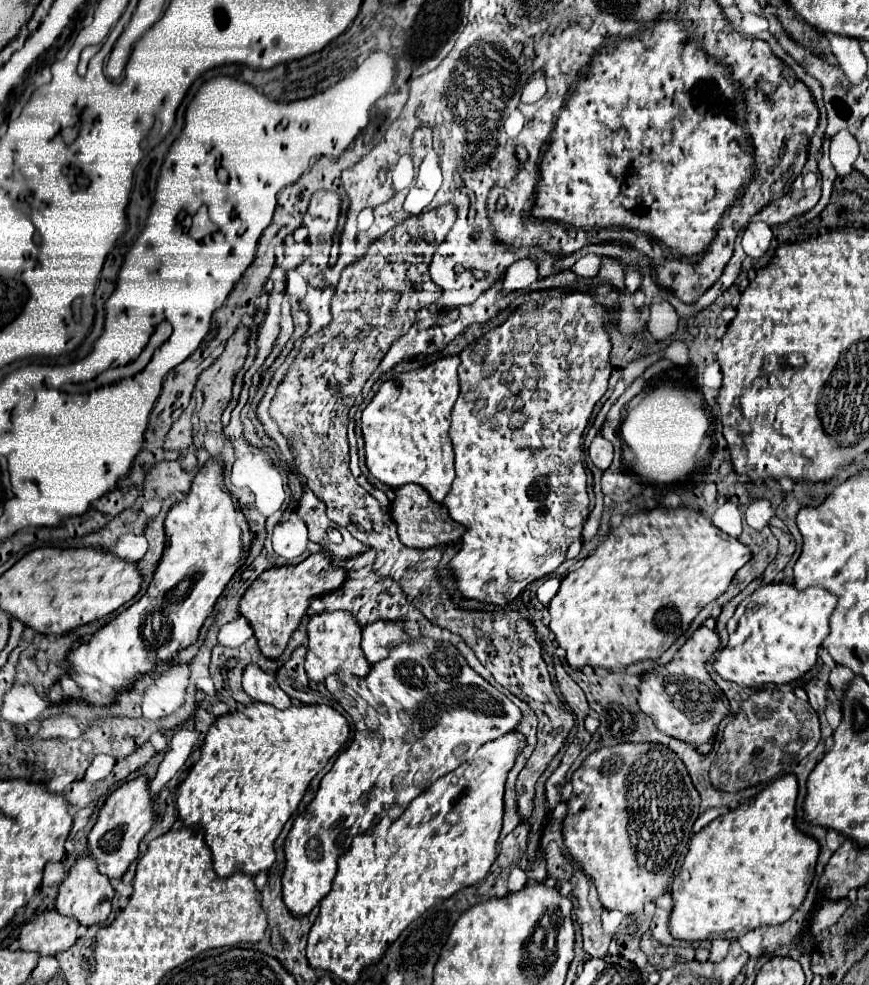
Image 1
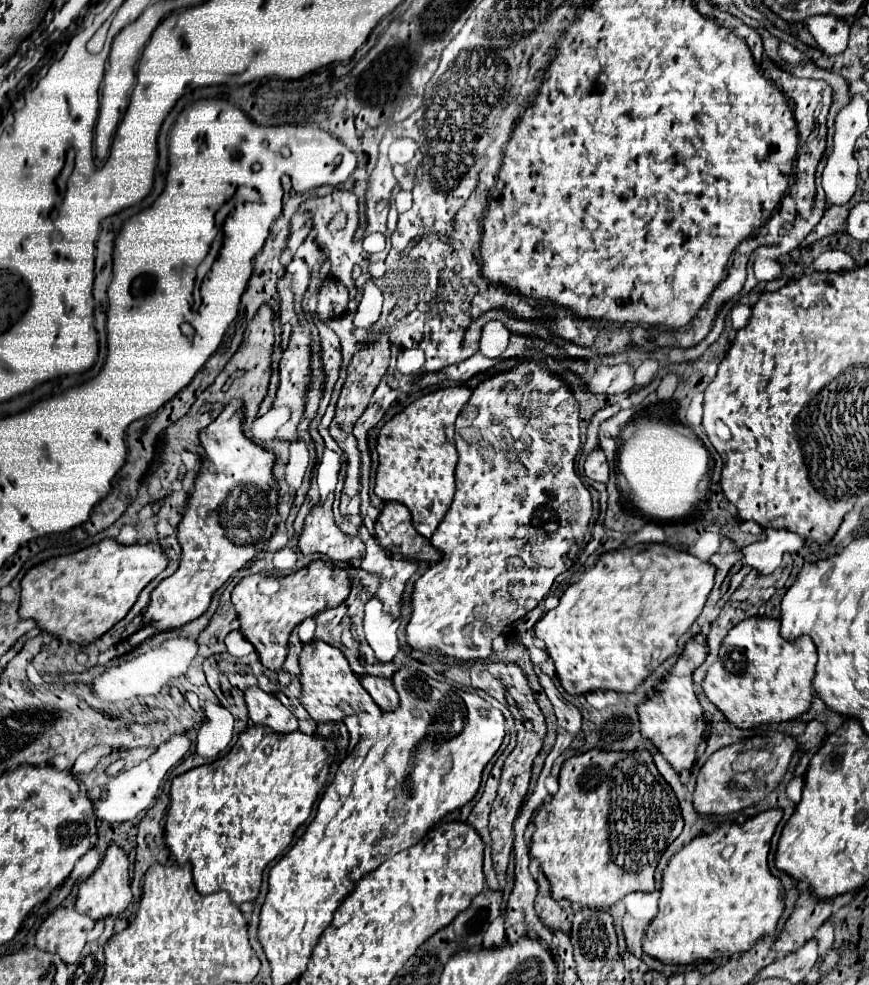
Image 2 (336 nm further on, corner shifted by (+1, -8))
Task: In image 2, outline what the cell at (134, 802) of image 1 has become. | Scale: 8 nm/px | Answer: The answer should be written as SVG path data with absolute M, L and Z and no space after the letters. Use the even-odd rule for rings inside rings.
M109 846L105 858L101 860L101 866L79 886L75 910L89 916L91 920L103 920L107 916L119 916L125 912L125 908L131 902L131 888L129 888L129 860L127 854L117 846Z

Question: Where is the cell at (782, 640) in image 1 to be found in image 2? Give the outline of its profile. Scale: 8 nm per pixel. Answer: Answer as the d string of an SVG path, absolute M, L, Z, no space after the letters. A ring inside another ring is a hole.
M747 618L725 636L717 662L709 668L703 690L707 698L725 714L725 720L741 730L759 724L779 724L803 716L813 700L815 644L803 636L787 642L779 634L779 620Z

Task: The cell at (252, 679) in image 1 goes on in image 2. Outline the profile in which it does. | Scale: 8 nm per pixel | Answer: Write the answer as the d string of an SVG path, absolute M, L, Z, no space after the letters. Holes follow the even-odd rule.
M251 688L245 694L245 704L249 710L249 718L255 724L269 726L279 734L289 734L299 728L297 718L291 714L291 710L287 710L273 694Z

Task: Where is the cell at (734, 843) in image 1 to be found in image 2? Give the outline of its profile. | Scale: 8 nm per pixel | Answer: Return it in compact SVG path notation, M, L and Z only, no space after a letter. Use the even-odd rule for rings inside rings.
M773 808L749 818L745 824L723 824L711 834L701 834L695 842L689 842L679 850L663 874L659 912L651 920L643 936L643 952L665 964L693 964L693 962L719 962L749 950L761 936L773 934L775 926L783 914L783 886L779 878L769 872L767 854L769 842L773 838L775 826L781 820L783 812ZM733 844L735 852L729 860L721 856L721 850Z

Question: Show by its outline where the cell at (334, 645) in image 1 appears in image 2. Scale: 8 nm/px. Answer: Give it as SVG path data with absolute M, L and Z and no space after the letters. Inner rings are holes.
M313 640L303 646L299 666L299 680L303 688L301 704L315 722L343 722L348 732L351 726L361 726L361 736L367 736L371 732L375 722L381 718L381 710L379 706L375 706L375 702L371 702L371 696L363 690L359 678L351 674L347 658L343 658L341 650L335 650L325 642Z

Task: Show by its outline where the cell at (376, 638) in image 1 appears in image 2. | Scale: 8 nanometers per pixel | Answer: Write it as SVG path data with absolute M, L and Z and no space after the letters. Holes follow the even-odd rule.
M367 676L361 678L361 684L383 712L391 712L399 706L399 696L395 696L395 690L391 690L391 680L379 676Z

